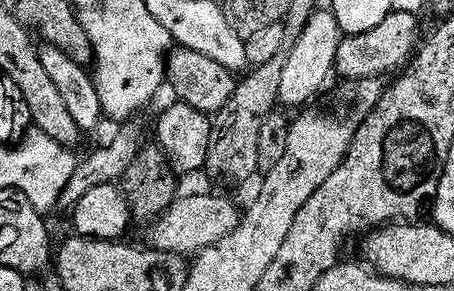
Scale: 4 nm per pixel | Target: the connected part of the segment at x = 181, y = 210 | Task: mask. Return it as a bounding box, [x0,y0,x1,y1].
[148,194,242,256]

